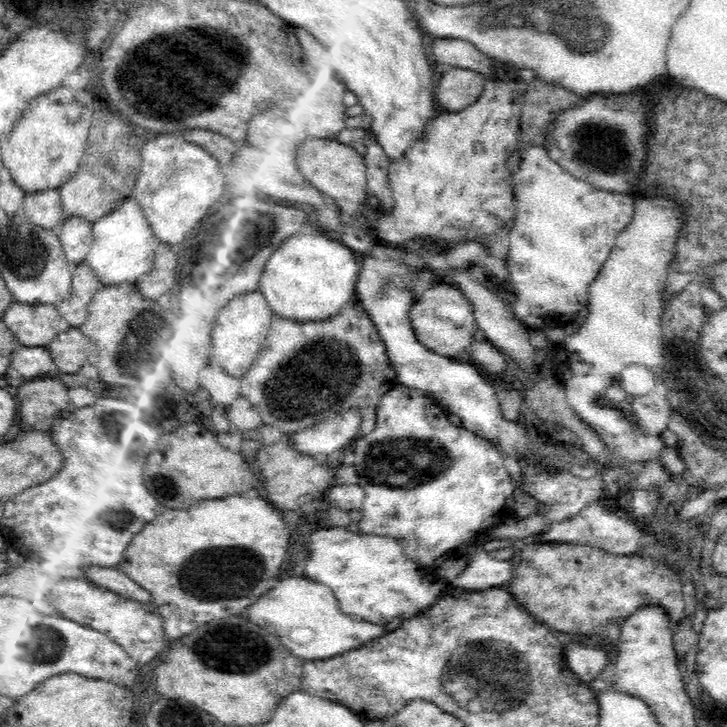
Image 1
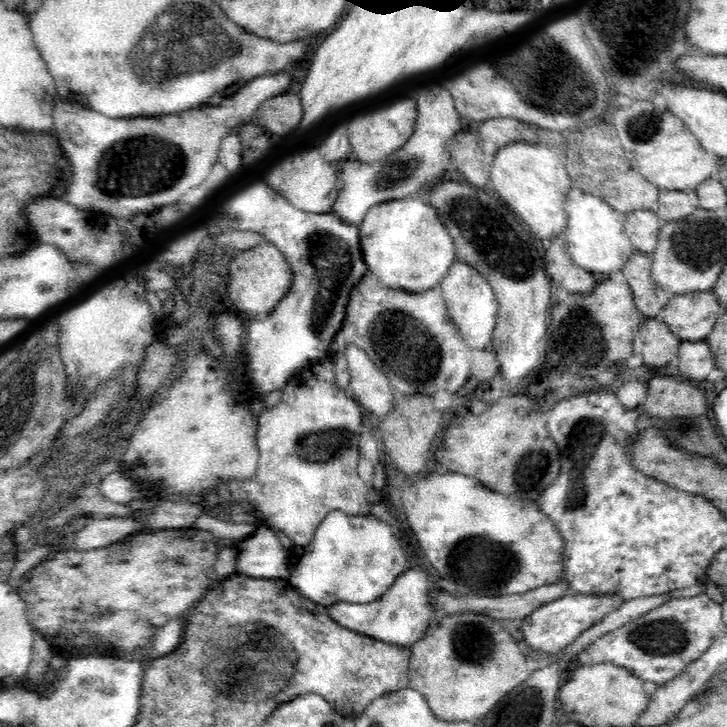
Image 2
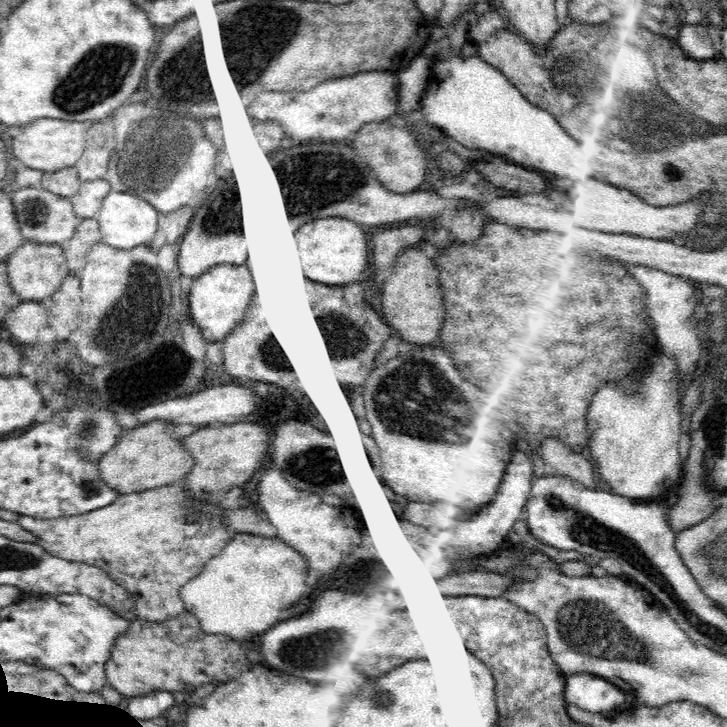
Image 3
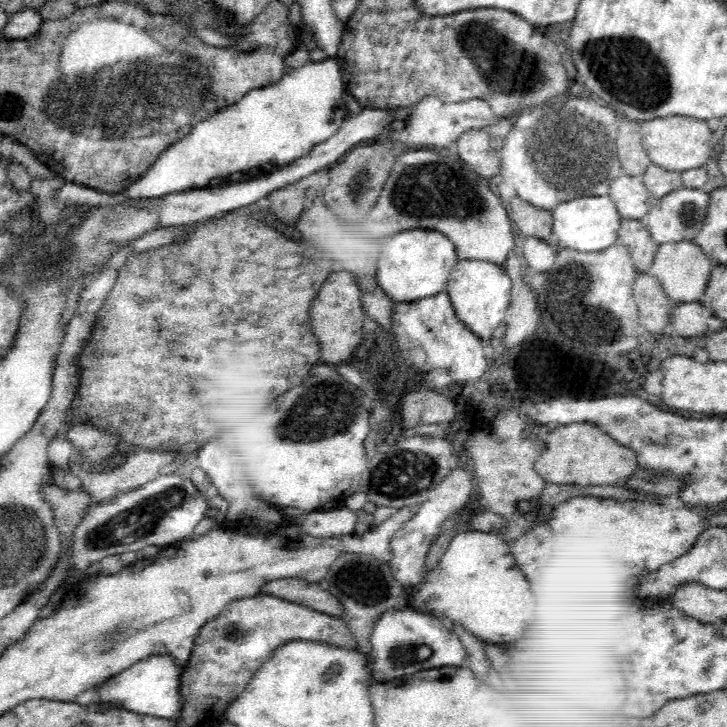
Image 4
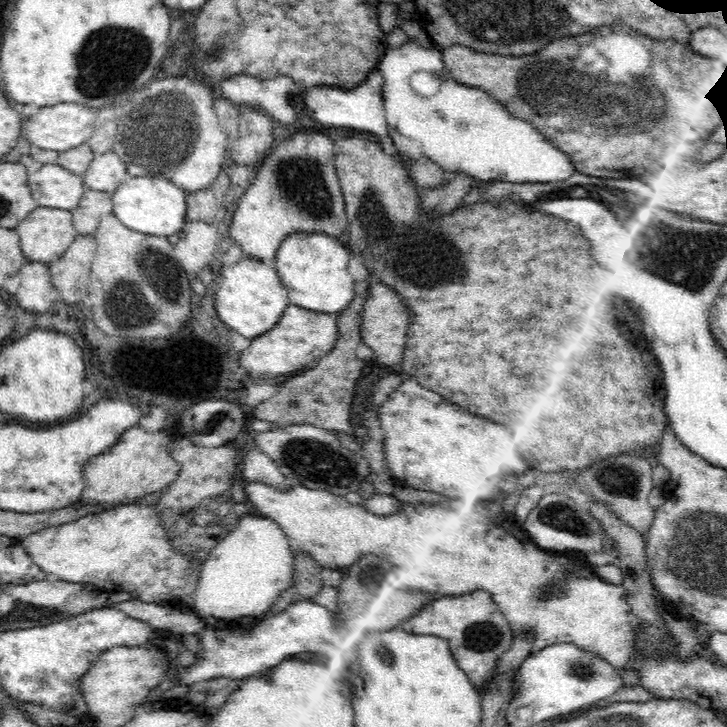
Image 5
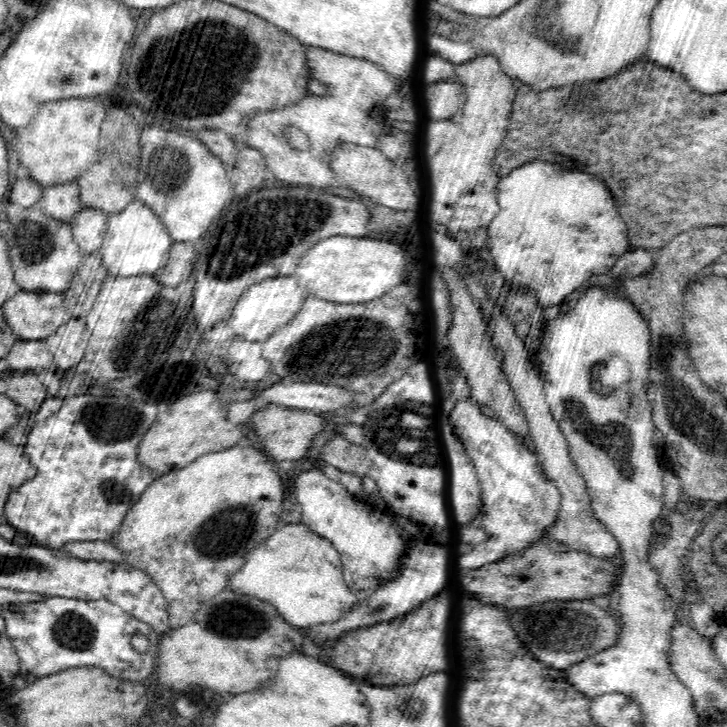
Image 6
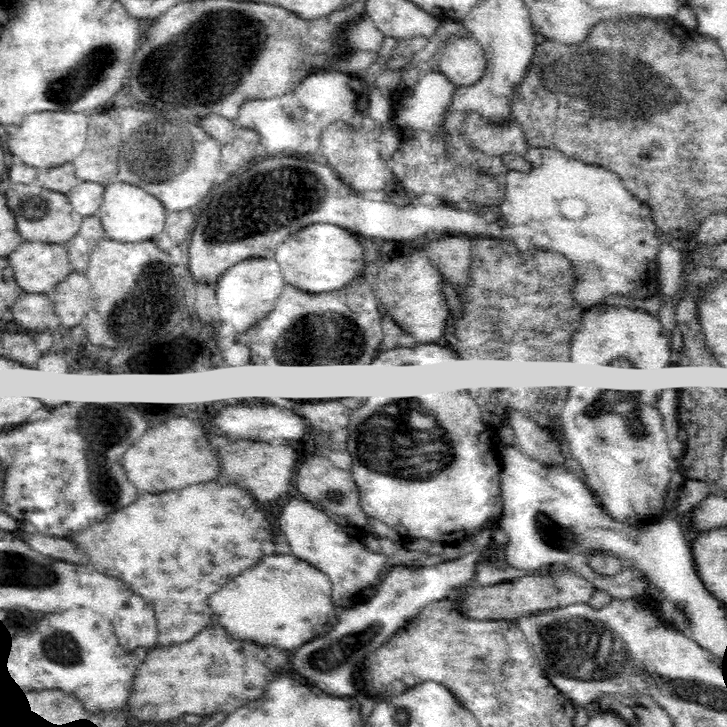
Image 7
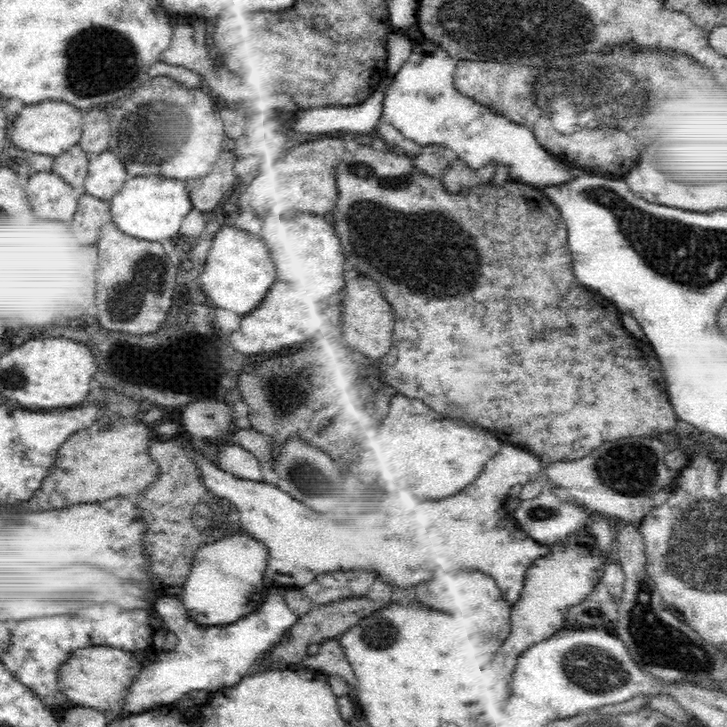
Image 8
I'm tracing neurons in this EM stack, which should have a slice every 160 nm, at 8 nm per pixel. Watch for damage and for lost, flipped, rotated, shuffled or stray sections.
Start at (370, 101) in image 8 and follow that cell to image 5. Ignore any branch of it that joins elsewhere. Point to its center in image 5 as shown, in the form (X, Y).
(363, 109)

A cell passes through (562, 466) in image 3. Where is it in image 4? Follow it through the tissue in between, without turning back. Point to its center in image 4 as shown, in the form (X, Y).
(137, 473)

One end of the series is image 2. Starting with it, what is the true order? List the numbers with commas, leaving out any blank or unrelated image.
2, 1, 6, 7, 3, 4, 5, 8

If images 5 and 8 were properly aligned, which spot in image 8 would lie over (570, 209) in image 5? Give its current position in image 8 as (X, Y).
(572, 221)

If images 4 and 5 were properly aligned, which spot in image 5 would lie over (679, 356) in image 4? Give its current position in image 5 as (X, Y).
(46, 341)

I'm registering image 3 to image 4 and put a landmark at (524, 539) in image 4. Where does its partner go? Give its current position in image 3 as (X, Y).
(188, 537)

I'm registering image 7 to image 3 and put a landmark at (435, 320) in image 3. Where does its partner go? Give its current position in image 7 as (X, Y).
(423, 321)

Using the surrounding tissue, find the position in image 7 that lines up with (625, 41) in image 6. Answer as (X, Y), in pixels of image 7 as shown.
(653, 26)

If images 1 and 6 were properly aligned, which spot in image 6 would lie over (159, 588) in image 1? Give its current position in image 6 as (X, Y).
(170, 559)

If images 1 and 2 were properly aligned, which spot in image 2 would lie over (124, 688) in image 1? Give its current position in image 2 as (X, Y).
(573, 685)

